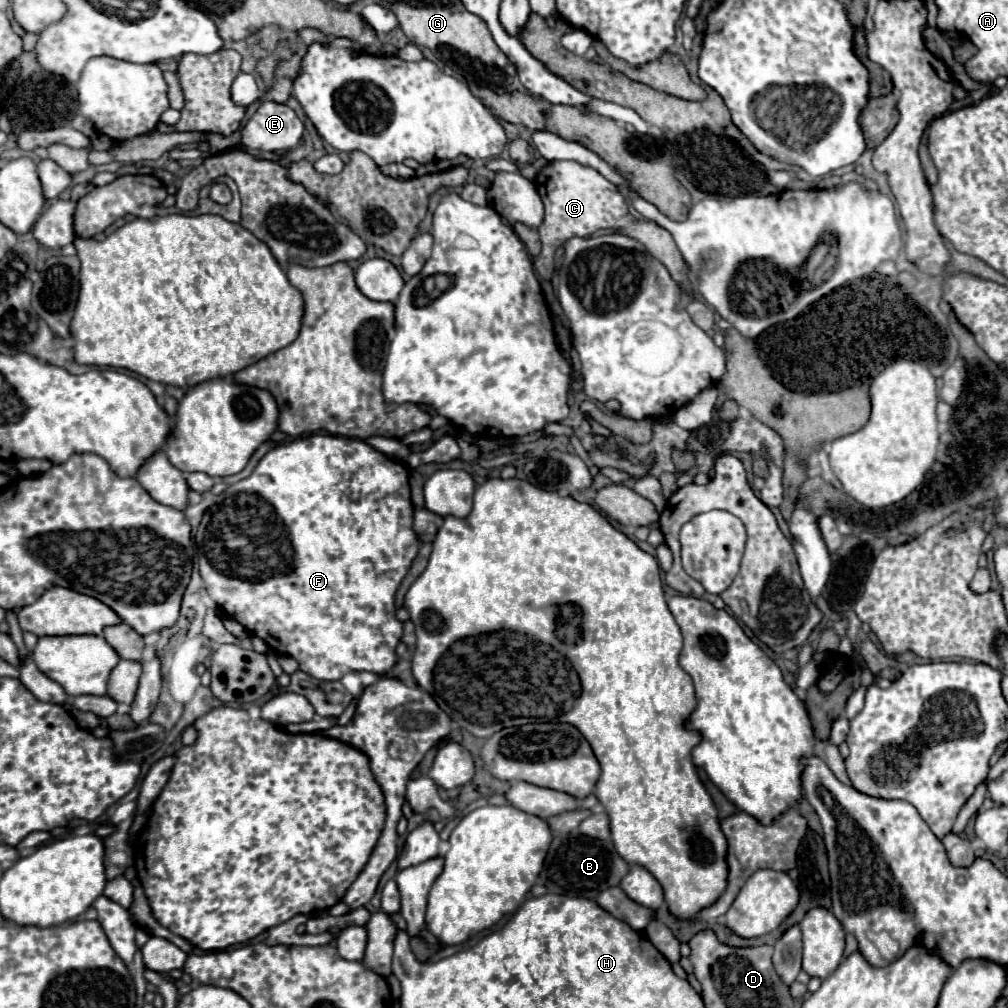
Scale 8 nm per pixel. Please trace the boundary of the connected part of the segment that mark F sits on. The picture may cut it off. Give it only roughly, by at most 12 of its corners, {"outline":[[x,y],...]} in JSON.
{"outline":[[271,448],[195,534],[229,618],[317,680],[399,658],[407,466]]}

